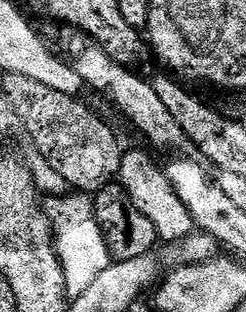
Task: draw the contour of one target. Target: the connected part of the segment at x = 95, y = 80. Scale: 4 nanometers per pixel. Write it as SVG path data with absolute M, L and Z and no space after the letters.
M90 44L78 57L72 58L71 64L79 79L88 88L90 85L101 93L109 93L114 103L121 108L122 115L154 145L152 146L154 150L190 148L189 136L183 131L183 127L179 127L179 123L175 123L171 111L167 111L167 107L164 106L163 99L159 99L152 80L144 81L139 74L129 70L132 68L111 59L111 55L107 55L95 44Z

